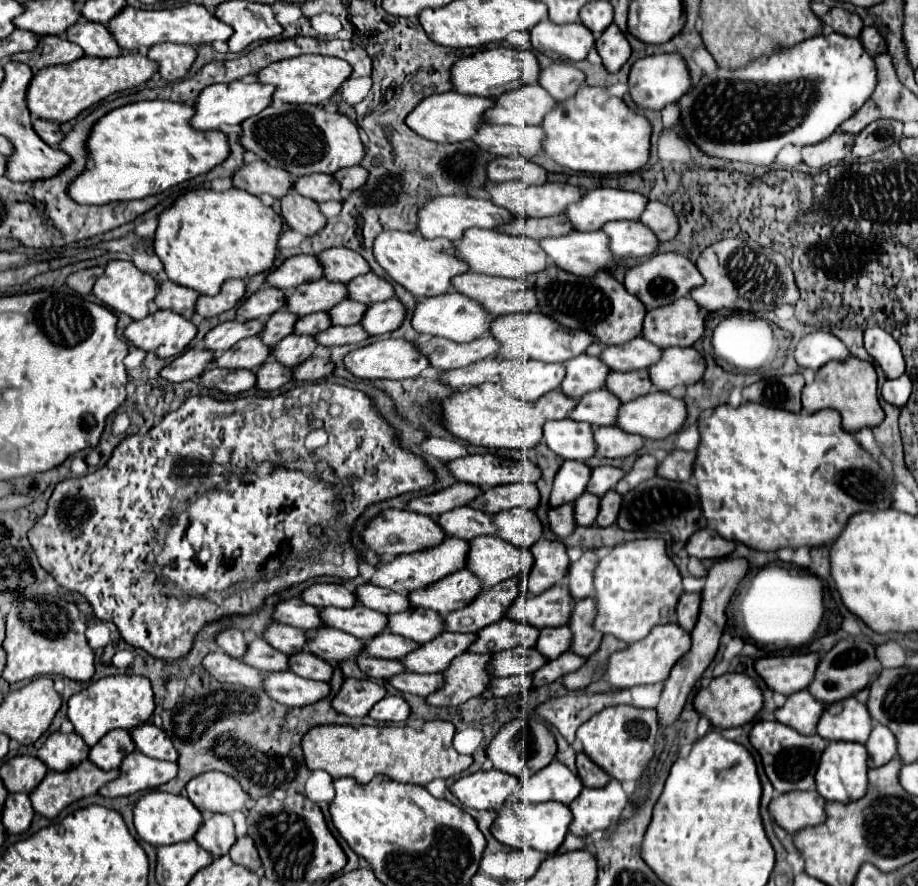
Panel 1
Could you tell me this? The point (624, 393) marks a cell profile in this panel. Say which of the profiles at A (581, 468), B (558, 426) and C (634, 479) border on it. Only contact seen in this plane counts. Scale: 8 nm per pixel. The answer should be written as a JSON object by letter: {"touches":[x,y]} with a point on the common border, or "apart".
{"A":"apart","B":"apart","C":"apart"}

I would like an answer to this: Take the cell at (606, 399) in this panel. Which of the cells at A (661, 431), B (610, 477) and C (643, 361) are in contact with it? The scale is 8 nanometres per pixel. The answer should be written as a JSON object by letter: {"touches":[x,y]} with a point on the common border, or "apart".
{"A":{"touches":[617,413]},"B":"apart","C":"apart"}

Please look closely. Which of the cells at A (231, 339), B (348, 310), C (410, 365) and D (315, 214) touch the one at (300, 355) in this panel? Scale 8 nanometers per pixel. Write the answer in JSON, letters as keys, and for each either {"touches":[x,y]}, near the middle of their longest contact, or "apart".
{"A":"apart","B":"apart","C":"apart","D":"apart"}

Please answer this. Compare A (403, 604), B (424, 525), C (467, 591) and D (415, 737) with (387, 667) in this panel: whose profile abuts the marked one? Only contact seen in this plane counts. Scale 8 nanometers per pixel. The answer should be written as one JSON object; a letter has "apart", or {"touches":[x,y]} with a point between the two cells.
{"A":"apart","B":"apart","C":"apart","D":"apart"}

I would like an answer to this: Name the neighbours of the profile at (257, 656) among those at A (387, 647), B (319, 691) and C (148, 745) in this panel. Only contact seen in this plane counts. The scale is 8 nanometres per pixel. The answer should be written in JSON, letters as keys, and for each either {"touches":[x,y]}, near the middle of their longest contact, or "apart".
{"A":"apart","B":{"touches":[276,671]},"C":"apart"}

